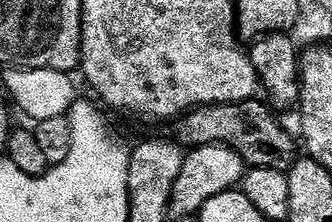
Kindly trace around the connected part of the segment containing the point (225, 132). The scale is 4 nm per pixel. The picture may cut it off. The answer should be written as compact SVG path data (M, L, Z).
M261 99L222 105L200 105L198 109L182 113L172 122L172 136L182 147L226 145L245 160L246 166L254 169L267 167L271 171L288 174L289 168L299 156L299 145L295 137L293 142L292 135L277 122L276 116L278 114Z

